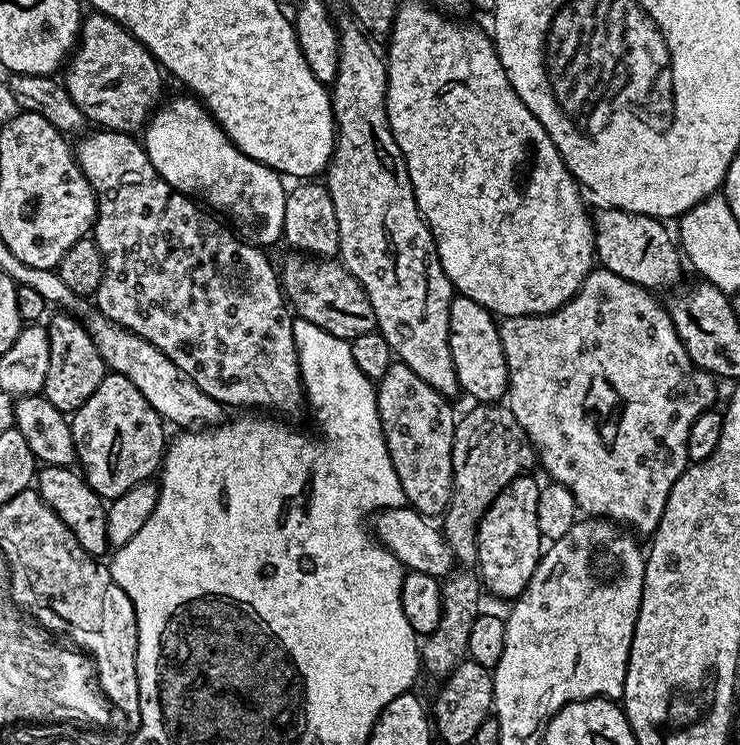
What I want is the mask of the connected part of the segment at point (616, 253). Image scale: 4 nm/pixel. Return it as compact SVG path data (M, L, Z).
M600 206L597 209L591 213L591 218L595 230L596 257L601 267L651 292L659 292L679 282L684 258L673 233L671 236L663 221L655 216L634 214L620 208Z

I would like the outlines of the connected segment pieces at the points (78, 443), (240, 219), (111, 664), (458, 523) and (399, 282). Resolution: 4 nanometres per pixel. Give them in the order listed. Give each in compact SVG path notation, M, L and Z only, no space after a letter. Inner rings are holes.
M115 374L105 375L98 390L90 394L90 398L81 408L71 413L70 423L79 471L85 482L100 495L101 500L105 502L117 500L119 496L126 494L126 490L138 486L144 480L152 480L159 473L166 451L166 436L164 440L166 424L150 406L150 402L146 402L146 398L138 394L138 386L134 386L130 378Z
M183 95L174 97L169 104L161 103L142 129L144 153L150 158L154 170L158 170L160 177L175 192L183 192L185 196L203 202L209 209L221 208L229 216L227 219L231 227L249 244L269 246L268 244L274 243L276 239L279 241L284 235L283 222L286 218L288 196L281 173L242 154L235 142L220 129L219 122L212 117L211 112L195 96Z
M112 583L106 588L103 602L103 620L98 633L100 642L96 643L93 652L90 652L94 663L94 672L98 678L99 689L105 696L105 699L113 706L113 709L119 710L124 717L132 724L131 727L140 725L140 695L138 694L138 674L137 674L137 648L138 648L138 628L137 614L134 610L133 602L129 595L121 587Z
M480 402L469 410L465 416L461 415L456 421L456 429L454 430L454 446L452 447L452 505L448 507L448 511L442 517L442 531L444 538L452 548L452 554L457 565L476 564L476 530L480 527L480 520L488 512L489 506L498 498L498 494L502 494L502 490L506 490L506 486L510 486L510 482L514 482L518 477L531 473L538 464L536 448L530 442L530 438L526 434L526 430L522 430L522 426L518 426L518 418L514 418L512 411L500 402Z
M351 15L339 17L338 31L340 61L330 88L332 113L336 116L336 149L326 169L326 185L338 218L338 259L346 271L358 278L362 290L366 290L366 298L370 298L370 306L374 306L376 331L390 342L393 357L410 366L410 370L414 370L422 382L434 386L438 394L455 398L461 395L462 389L450 350L450 302L454 289L450 278L446 278L446 270L442 270L432 232L418 210L402 150L398 150L398 142L390 130L386 60L381 53L380 56L376 53L377 45Z

